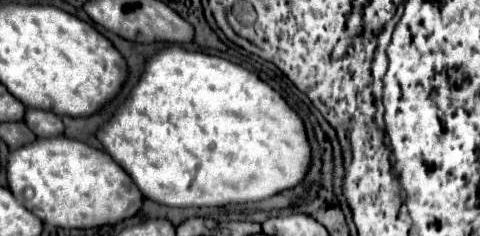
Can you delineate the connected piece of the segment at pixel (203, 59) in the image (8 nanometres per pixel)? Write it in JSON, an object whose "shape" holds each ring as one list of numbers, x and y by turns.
{"shape":[[170,46,170,48,162,48,158,50,146,64,144,68,144,76,138,82,136,90,132,90,130,98,118,108,118,112,110,118,110,122,104,124,104,128,100,128,98,132,98,140,102,142,102,146,108,150,108,154,132,176,132,180,138,184,140,192,158,202,158,204,166,204,166,206,174,206,174,208,210,208,210,206,228,206,228,204,248,204,248,202,260,202,266,200,278,192,290,190,294,186,298,186,312,164,312,150,310,150,310,142,304,130,304,122,302,118,286,104,286,100,272,90,268,84,264,84,256,74,248,72,246,68,232,64,224,58,216,58,216,56,208,56,208,54,200,54,200,52,188,52,180,46]]}

